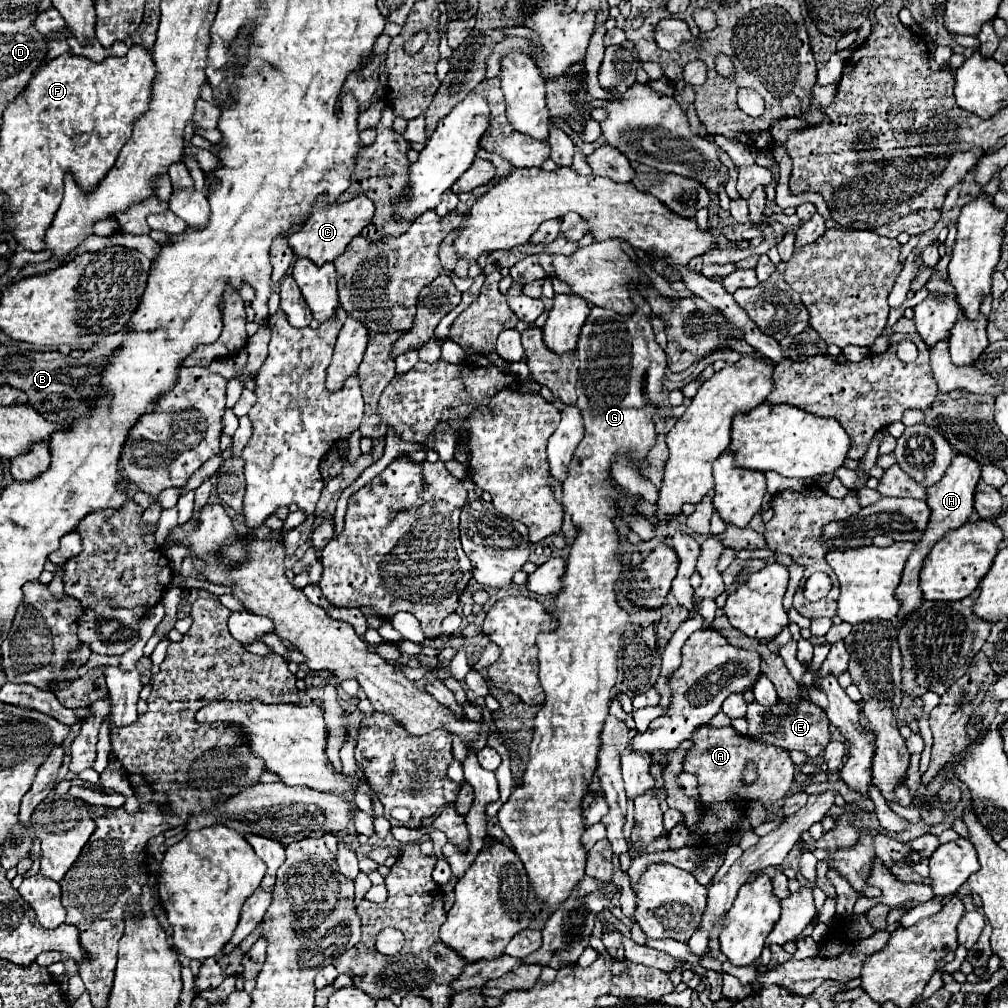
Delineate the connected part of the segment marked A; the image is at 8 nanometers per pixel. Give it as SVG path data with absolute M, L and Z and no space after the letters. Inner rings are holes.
M710 725L700 727L692 737L694 747L688 751L684 761L684 771L698 777L700 803L704 807L702 821L698 823L698 831L690 833L686 823L676 825L670 831L668 843L672 849L682 847L704 847L704 849L720 849L724 841L730 841L738 835L738 821L744 813L740 801L756 801L762 805L772 805L786 797L792 781L796 765L788 757L788 751L782 751L774 745L756 743L750 737L738 735L732 727L712 729ZM748 761L754 761L758 767L758 781L752 785L742 783L742 771Z

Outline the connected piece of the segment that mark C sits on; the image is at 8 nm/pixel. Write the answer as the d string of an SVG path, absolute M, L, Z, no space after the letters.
M320 197L318 205L314 205L308 221L302 225L302 229L298 229L296 233L292 233L288 237L288 247L292 249L292 253L296 255L296 259L306 257L310 259L314 265L324 265L324 263L332 263L336 257L340 257L348 243L362 233L364 227L368 227L368 223L374 217L374 203L368 197L354 197L352 201L346 203L334 203L328 205L324 201L324 197Z

